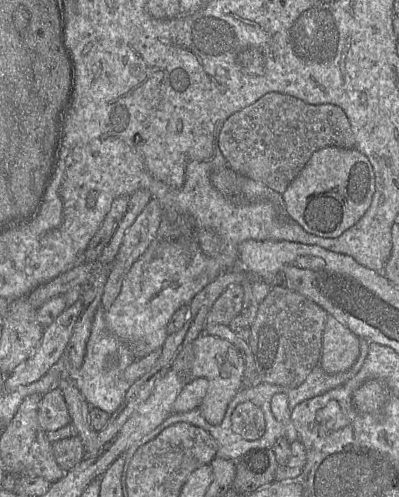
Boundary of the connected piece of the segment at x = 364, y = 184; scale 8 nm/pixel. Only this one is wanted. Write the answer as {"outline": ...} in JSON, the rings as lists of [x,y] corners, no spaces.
{"outline":[[[327,146],[315,151],[282,193],[287,214],[306,232],[336,238],[355,225],[369,209],[375,192],[373,167],[356,148]]]}

